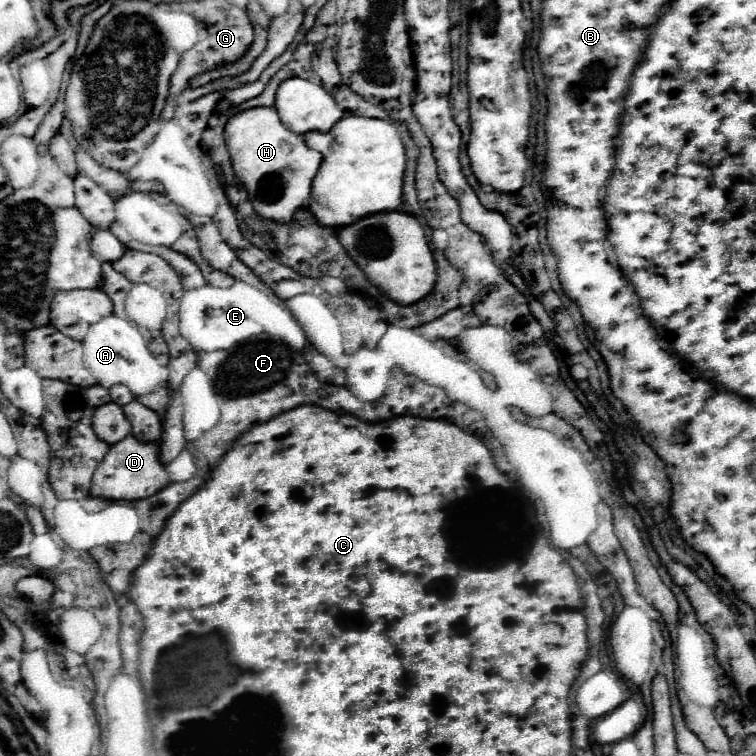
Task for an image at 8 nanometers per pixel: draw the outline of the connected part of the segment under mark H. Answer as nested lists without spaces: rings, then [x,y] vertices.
[[[251,108],[251,110],[239,112],[237,116],[233,116],[227,122],[225,140],[227,140],[229,154],[231,154],[231,164],[233,164],[235,176],[245,186],[245,190],[249,192],[249,198],[253,202],[255,212],[267,220],[273,220],[273,222],[281,222],[281,224],[291,222],[295,212],[311,196],[311,182],[313,182],[321,162],[323,162],[323,154],[309,148],[305,144],[303,134],[295,134],[289,128],[285,128],[283,122],[279,120],[279,114],[275,108]]]

